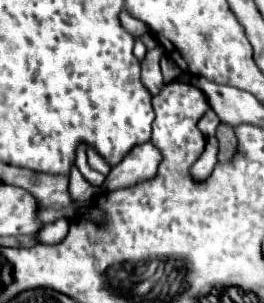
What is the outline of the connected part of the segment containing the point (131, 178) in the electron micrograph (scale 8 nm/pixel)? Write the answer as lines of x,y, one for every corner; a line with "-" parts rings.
150,141
140,143
116,167
112,167
110,175
104,181
104,189
116,191
148,181
156,177
160,163
162,163
162,155
158,147
154,147

